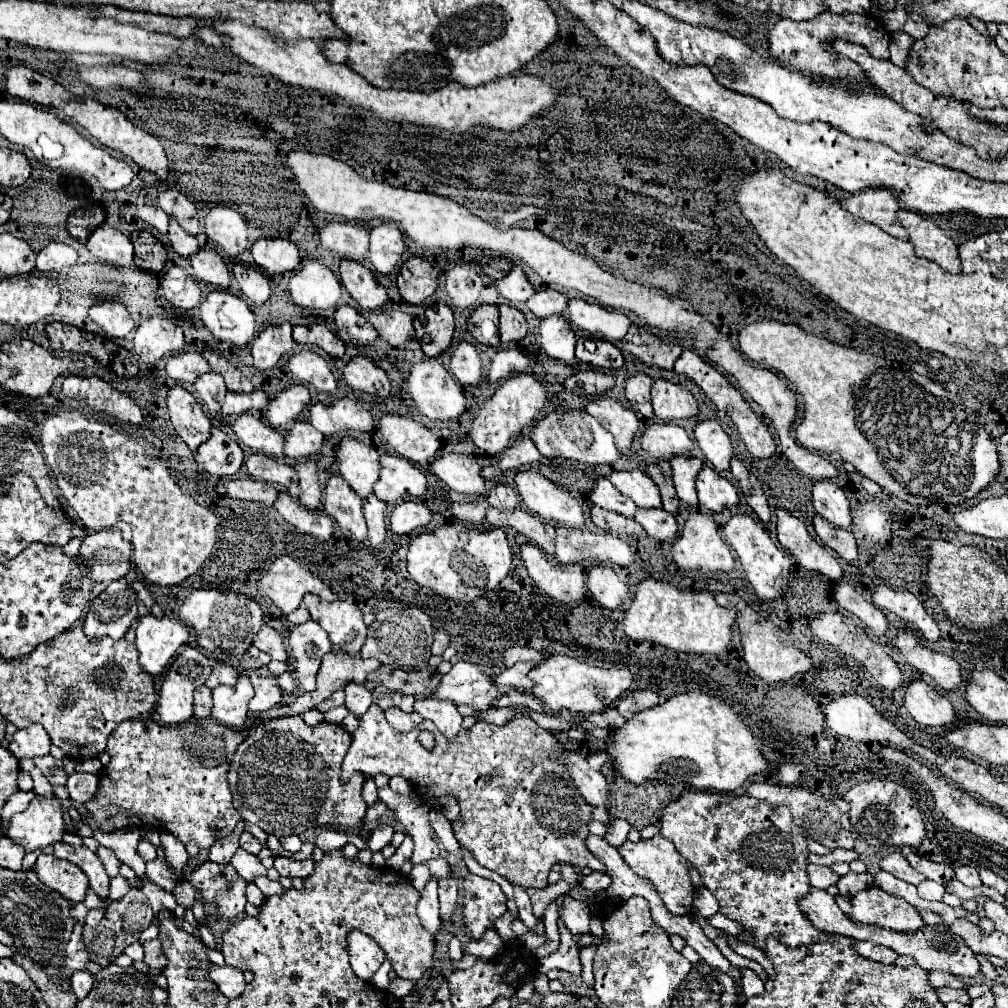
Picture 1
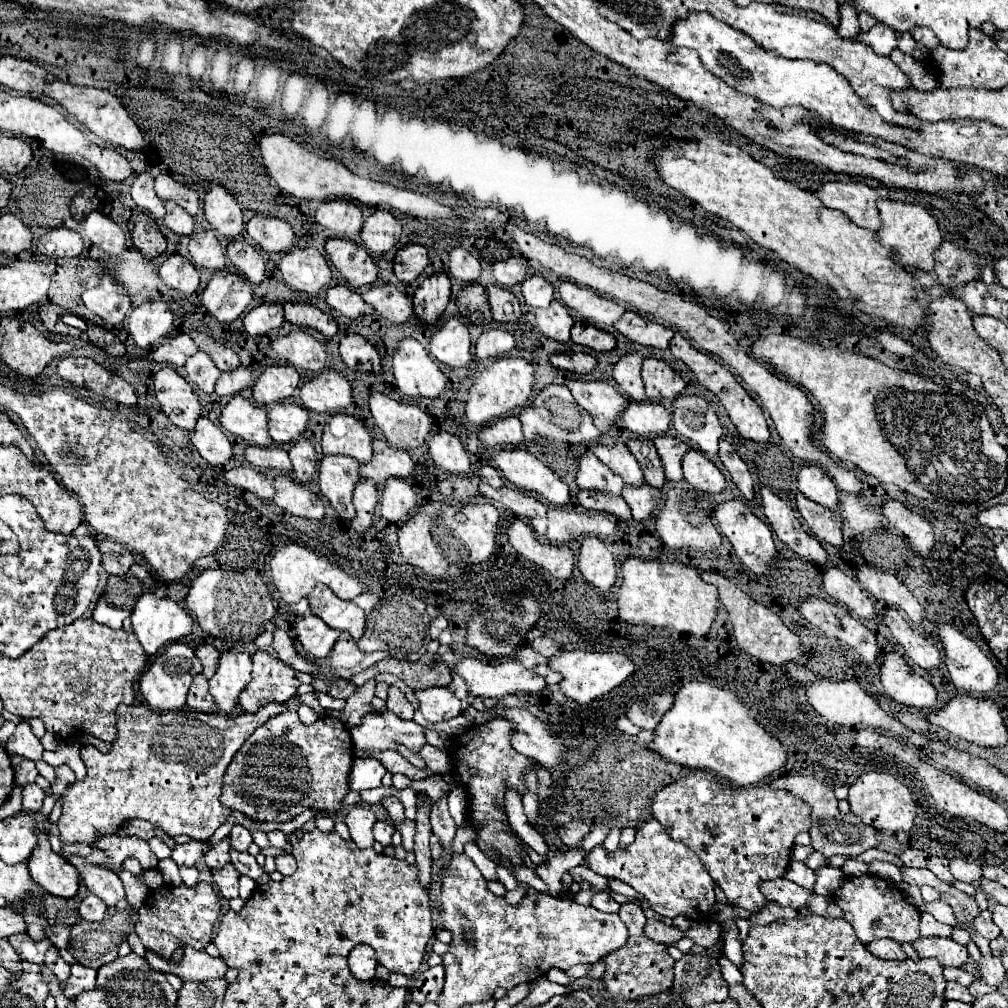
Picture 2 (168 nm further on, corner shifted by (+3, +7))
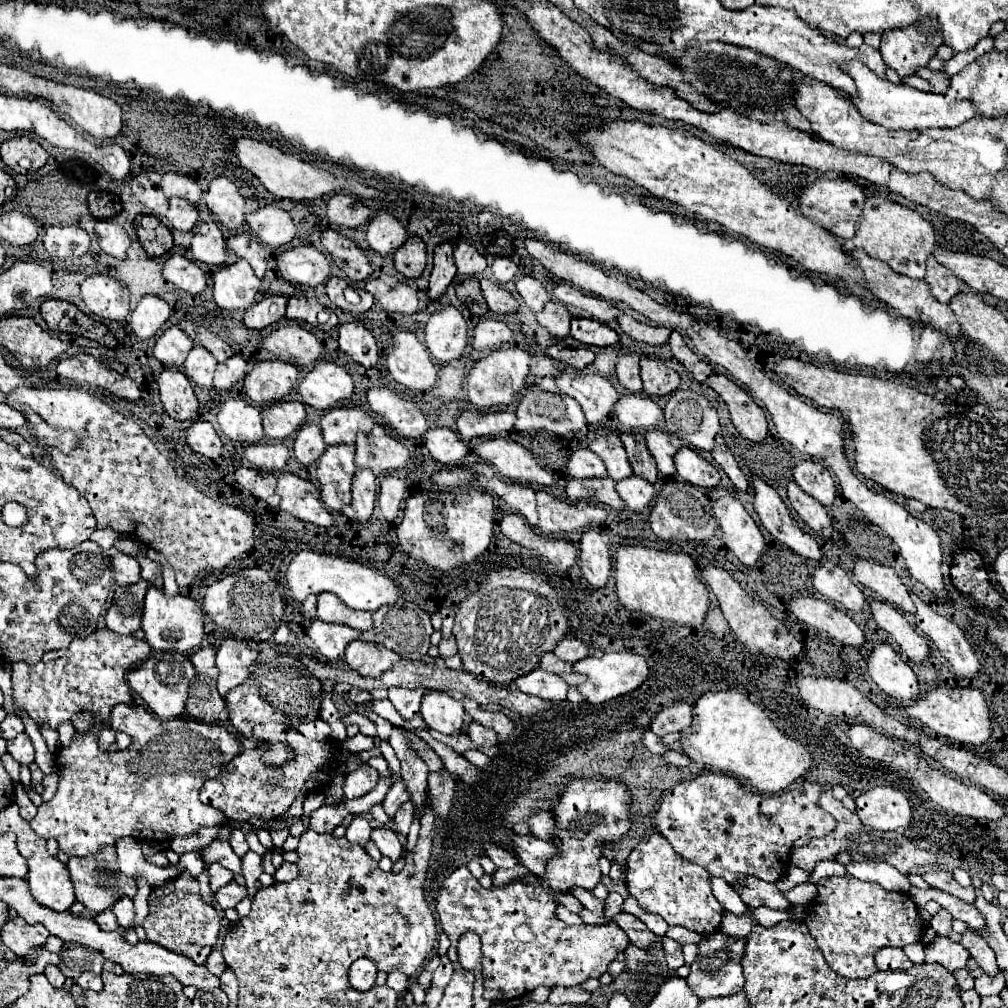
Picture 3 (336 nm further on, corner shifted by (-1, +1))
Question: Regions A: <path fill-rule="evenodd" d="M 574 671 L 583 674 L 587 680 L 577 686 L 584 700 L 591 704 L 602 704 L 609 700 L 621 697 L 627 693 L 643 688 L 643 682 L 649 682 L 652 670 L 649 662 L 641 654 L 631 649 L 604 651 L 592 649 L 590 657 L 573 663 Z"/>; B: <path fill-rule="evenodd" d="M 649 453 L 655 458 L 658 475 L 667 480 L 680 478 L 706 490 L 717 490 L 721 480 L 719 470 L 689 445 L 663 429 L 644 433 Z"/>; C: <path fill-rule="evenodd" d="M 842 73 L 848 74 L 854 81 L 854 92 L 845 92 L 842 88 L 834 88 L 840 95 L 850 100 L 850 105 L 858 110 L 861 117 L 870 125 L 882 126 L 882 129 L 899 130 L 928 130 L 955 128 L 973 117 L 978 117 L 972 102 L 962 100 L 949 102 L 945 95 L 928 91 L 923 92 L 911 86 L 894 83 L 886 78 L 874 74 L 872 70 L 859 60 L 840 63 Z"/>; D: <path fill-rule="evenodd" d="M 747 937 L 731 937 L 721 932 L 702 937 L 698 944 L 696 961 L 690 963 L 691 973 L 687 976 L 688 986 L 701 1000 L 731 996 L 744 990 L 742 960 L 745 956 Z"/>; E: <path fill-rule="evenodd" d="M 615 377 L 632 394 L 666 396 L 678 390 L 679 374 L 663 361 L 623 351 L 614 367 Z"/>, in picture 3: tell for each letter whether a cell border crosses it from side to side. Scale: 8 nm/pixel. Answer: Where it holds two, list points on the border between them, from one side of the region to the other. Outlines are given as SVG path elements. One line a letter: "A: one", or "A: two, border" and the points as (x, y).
A: one
B: two, border (684, 444), (676, 451), (672, 458), (677, 477)
C: one
D: one
E: two, border (641, 356), (639, 358), (639, 376), (642, 393)

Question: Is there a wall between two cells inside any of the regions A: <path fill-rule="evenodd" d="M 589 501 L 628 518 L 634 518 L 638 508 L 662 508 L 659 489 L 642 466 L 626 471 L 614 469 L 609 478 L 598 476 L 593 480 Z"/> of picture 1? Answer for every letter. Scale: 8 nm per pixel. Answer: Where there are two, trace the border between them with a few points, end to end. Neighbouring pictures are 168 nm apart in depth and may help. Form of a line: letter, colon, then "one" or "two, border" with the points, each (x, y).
A: two, border (609, 478), (625, 496), (639, 507)

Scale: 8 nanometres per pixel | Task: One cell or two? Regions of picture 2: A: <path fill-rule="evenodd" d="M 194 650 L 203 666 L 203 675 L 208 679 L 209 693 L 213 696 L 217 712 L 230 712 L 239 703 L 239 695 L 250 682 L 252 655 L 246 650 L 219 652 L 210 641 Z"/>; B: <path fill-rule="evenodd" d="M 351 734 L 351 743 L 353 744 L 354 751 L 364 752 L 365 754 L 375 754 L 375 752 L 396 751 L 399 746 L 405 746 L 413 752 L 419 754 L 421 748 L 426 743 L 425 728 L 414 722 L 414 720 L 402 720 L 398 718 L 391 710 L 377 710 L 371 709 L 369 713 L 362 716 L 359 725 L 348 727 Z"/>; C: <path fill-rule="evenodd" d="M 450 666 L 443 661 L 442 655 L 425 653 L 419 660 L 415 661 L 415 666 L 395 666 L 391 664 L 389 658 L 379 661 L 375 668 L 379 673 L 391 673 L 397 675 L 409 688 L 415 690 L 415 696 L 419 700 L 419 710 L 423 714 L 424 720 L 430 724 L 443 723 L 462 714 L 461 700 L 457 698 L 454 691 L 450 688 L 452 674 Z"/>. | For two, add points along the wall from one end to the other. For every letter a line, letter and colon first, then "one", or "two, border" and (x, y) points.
A: two, border (222, 652), (214, 673), (208, 679)
B: one
C: two, border (449, 687), (434, 686), (415, 691)

